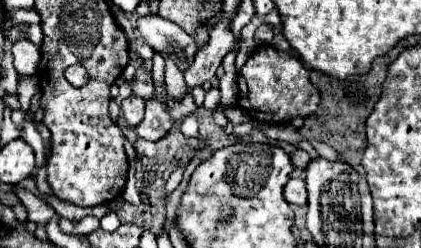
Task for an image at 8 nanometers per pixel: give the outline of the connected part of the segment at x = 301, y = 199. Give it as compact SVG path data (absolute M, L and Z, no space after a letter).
M293 177L287 185L285 185L285 199L291 205L307 205L307 189L305 189L305 181L301 177Z

